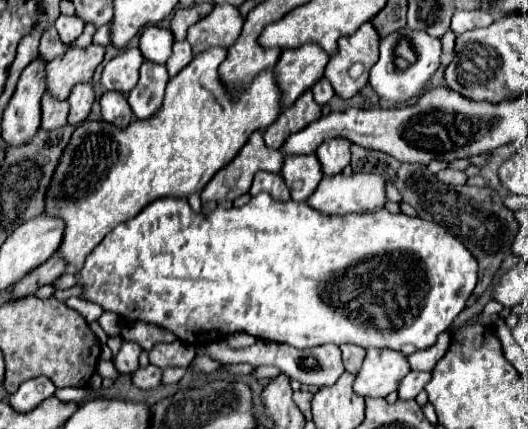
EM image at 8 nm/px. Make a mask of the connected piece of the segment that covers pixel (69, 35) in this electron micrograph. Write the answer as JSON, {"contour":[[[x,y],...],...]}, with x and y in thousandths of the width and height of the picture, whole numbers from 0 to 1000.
{"contour":[[[110,37],[106,70],[121,103],[136,103],[155,79],[159,51],[148,37]]]}

